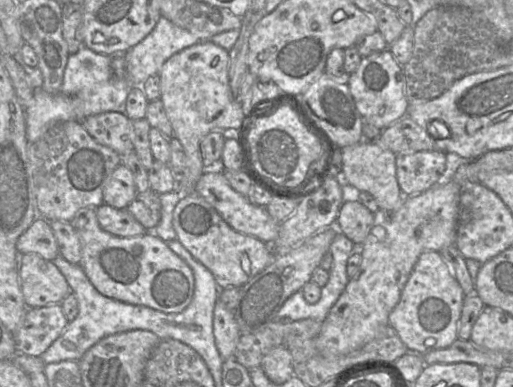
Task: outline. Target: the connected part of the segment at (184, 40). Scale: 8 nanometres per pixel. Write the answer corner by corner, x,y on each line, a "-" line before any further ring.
161,16
154,29
141,42
124,53
129,81
133,86
141,86
149,77
159,75
162,65
172,55
200,41
193,33

